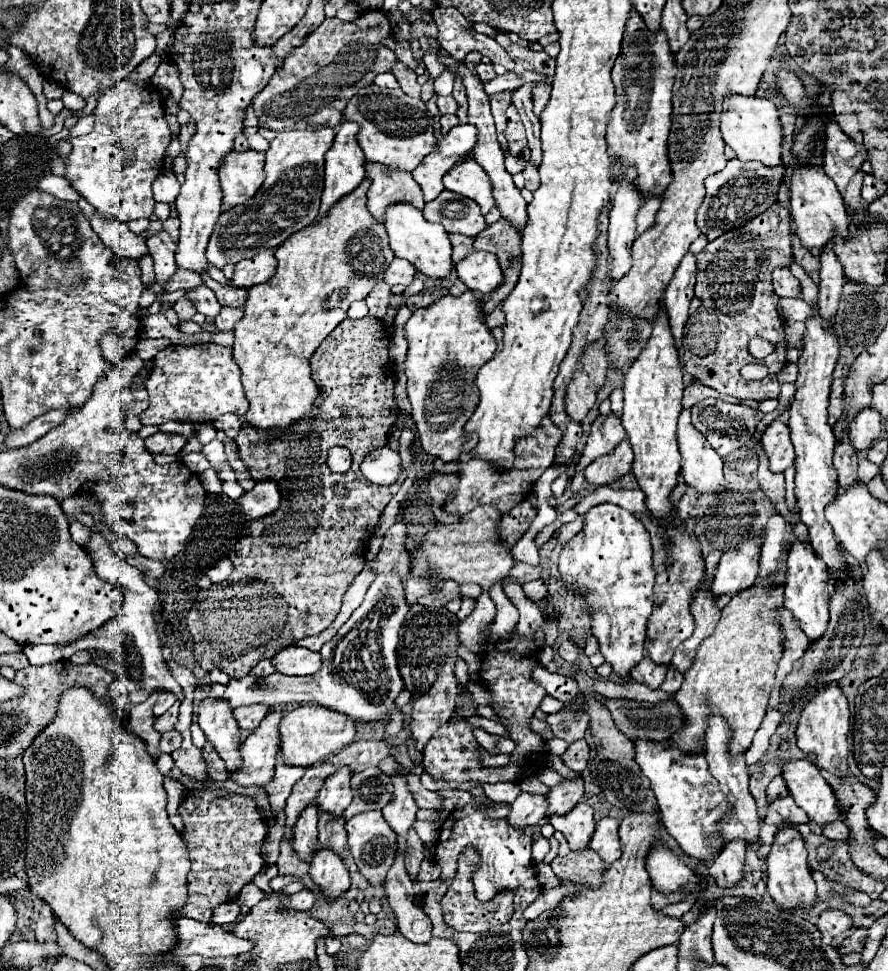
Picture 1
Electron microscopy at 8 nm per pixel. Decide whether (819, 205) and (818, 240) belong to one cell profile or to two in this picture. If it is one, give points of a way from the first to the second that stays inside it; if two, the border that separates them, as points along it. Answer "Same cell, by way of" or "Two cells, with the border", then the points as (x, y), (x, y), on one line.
Same cell, by way of (817, 223)

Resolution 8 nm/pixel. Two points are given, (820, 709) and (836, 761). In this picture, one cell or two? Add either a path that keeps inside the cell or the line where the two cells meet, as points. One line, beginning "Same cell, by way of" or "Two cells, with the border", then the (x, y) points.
Same cell, by way of (828, 725), (828, 764)

